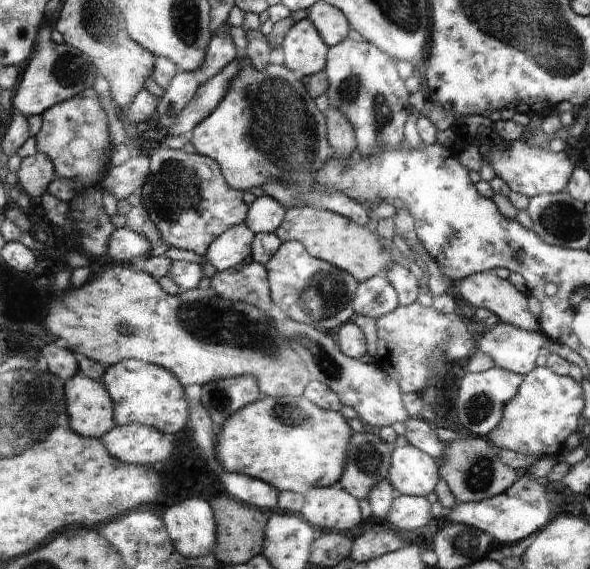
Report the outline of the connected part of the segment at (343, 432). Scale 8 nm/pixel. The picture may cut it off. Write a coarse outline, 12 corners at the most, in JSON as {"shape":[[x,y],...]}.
{"shape":[[264,396],[218,434],[227,471],[304,496],[338,485],[351,427]]}

